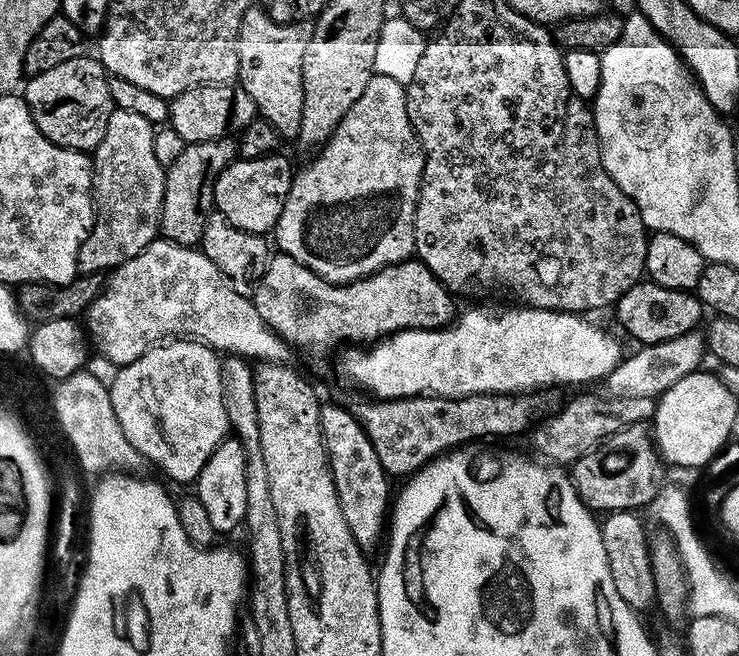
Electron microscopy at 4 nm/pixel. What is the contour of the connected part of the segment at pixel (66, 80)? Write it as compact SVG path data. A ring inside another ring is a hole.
M95 55L70 58L70 62L57 60L54 66L42 70L42 74L27 77L22 95L38 130L50 142L85 154L102 142L114 101L110 77Z

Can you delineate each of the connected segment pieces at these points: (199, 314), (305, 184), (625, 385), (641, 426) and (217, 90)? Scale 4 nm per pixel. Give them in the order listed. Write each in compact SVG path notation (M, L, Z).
M157 238L146 246L146 250L142 250L142 254L134 254L134 258L111 269L108 278L88 308L86 332L91 347L114 365L123 366L134 362L144 351L165 338L202 340L221 353L243 354L248 358L258 356L256 358L264 362L284 362L289 359L289 344L268 328L266 322L262 322L251 299L238 294L222 270L218 270L218 266L214 266L214 262L210 262L210 258L206 258L199 247Z
M373 75L362 96L319 149L320 156L292 177L292 189L274 229L274 244L283 255L302 262L326 282L349 284L391 264L401 264L415 253L414 218L424 152L408 117L407 97L405 85L394 82L394 78Z
M703 331L687 332L678 338L670 338L666 342L646 344L637 347L633 356L625 355L620 364L612 371L610 383L613 393L621 397L650 396L659 398L674 382L686 378L686 374L697 371L701 367L700 359L706 356L706 336Z
M643 422L627 425L612 436L606 437L592 452L586 453L571 465L570 475L587 508L592 509L596 514L609 514L611 512L640 510L640 507L643 509L648 506L665 483L664 471L666 471L666 465L654 447L649 425Z
M231 83L199 84L197 88L172 97L168 106L167 123L174 130L178 130L178 135L184 139L185 144L197 144L223 140L229 135L228 127L243 130L257 118L254 98L250 98L244 88Z

